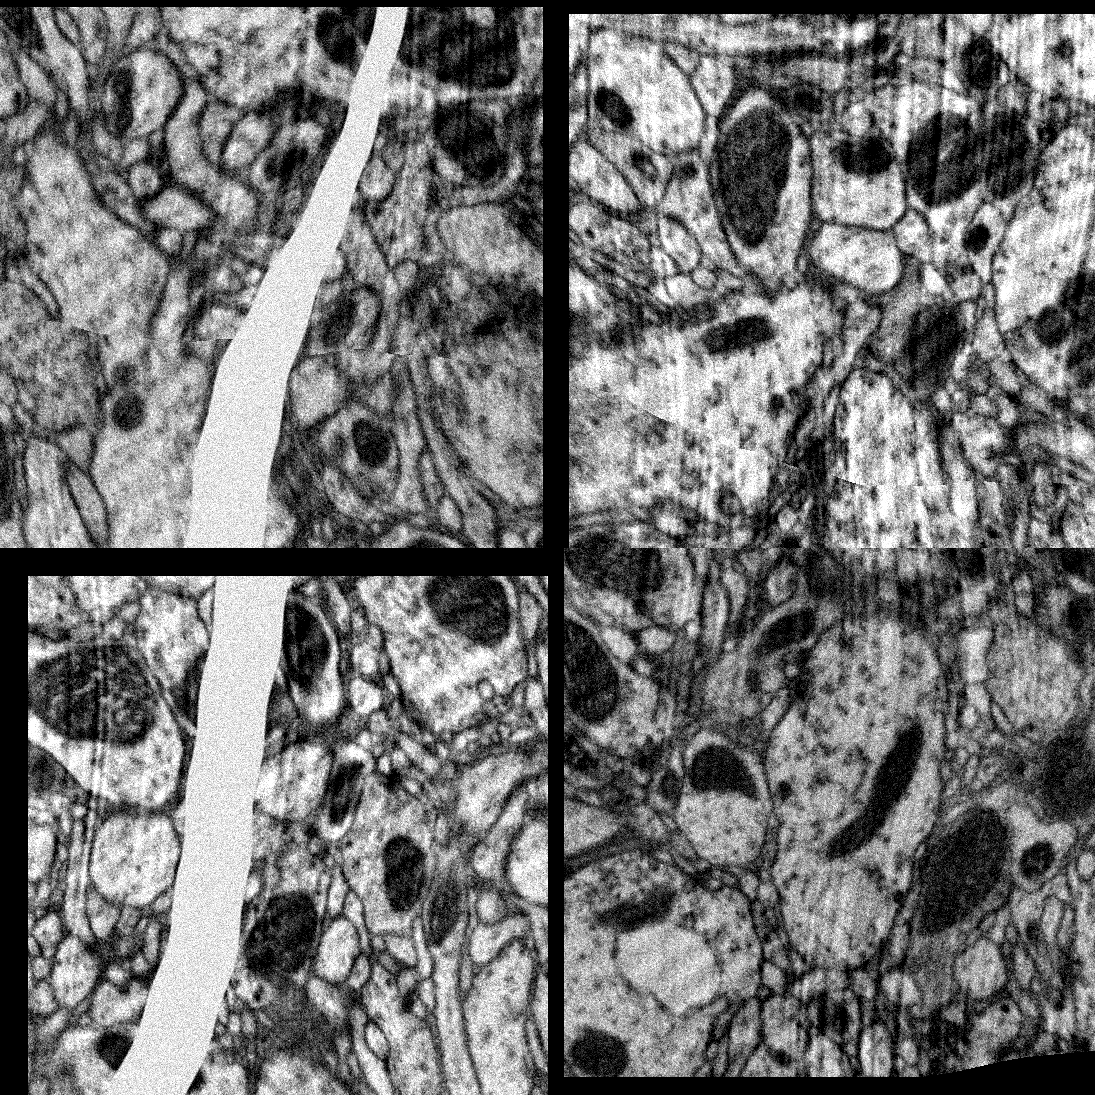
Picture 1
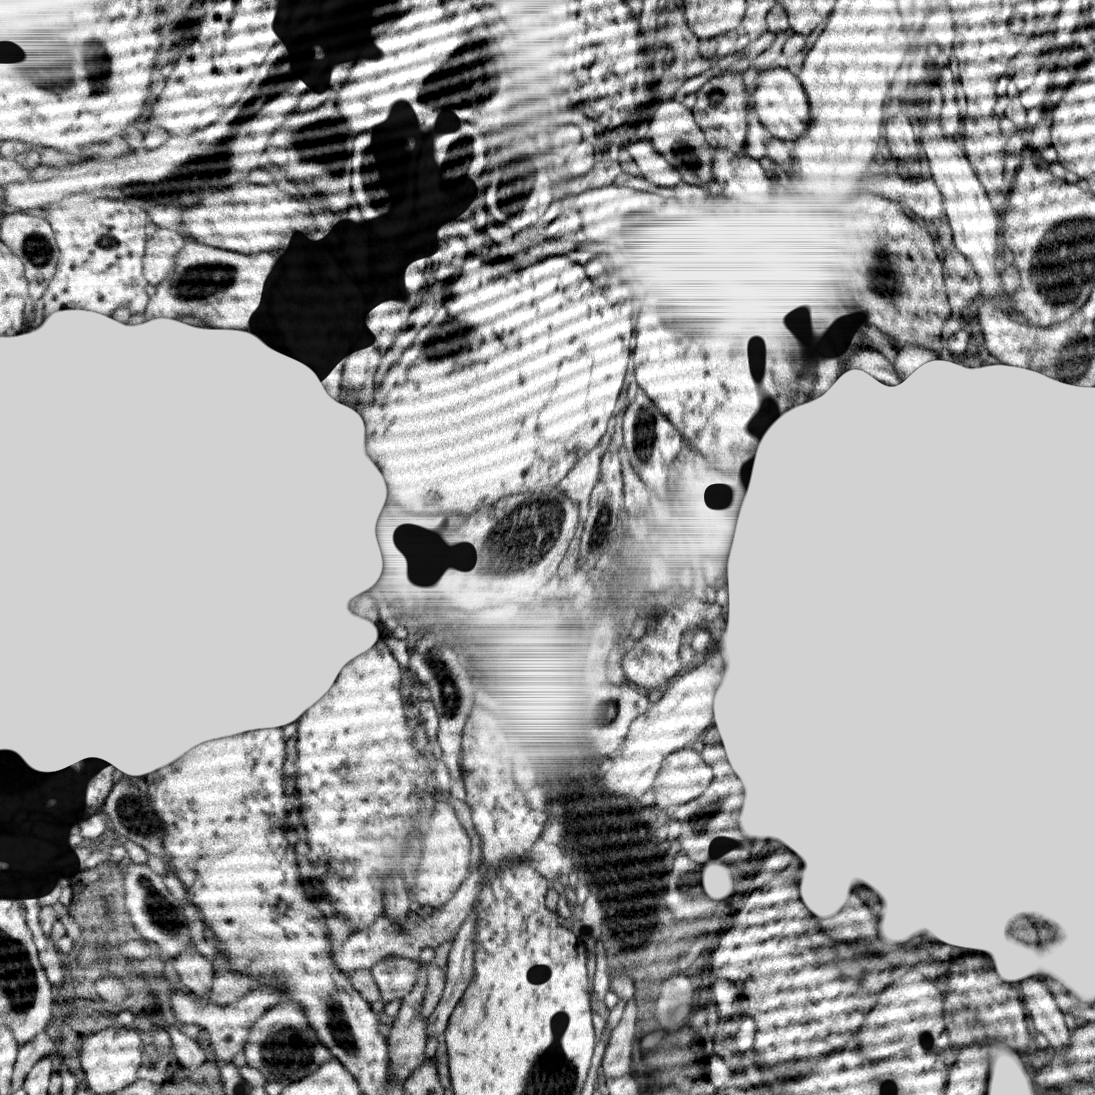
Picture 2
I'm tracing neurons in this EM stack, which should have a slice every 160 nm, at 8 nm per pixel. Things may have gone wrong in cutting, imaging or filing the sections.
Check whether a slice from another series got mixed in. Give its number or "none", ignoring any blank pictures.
none

